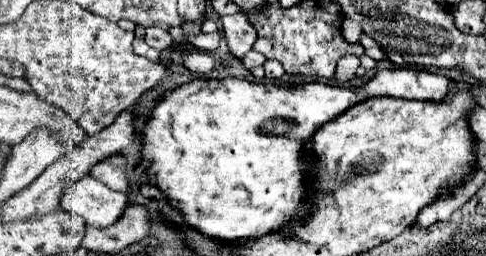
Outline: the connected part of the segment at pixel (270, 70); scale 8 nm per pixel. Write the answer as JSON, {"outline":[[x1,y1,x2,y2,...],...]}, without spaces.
{"outline":[[266,60,263,68,265,70,265,77,268,79,278,79,285,73,281,63,275,60]]}

